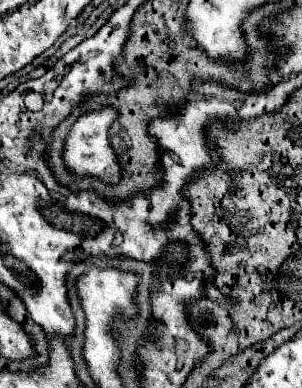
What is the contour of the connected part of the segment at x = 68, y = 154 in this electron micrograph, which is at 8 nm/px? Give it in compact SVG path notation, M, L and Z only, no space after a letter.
M102 108L98 112L86 114L82 118L76 120L76 124L72 126L68 138L66 138L66 150L64 150L64 162L66 166L76 174L76 176L86 176L86 174L94 174L98 178L102 178L104 182L118 182L120 180L120 166L118 166L118 158L108 142L108 128L112 126L116 118L116 110L112 108Z

